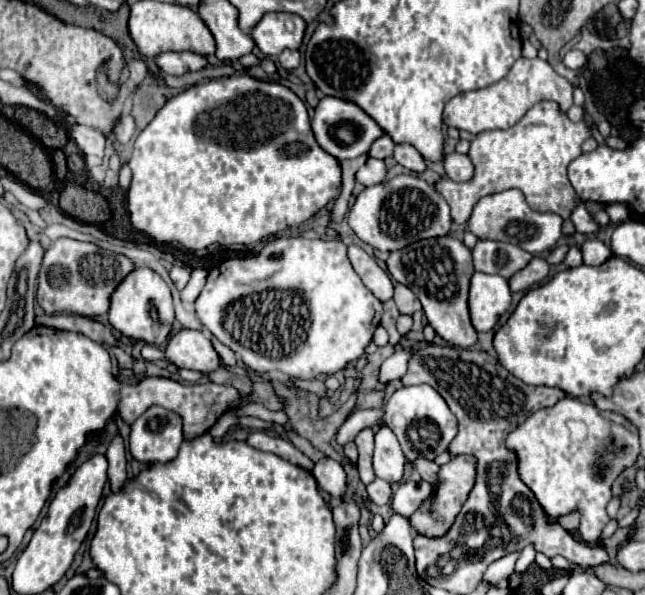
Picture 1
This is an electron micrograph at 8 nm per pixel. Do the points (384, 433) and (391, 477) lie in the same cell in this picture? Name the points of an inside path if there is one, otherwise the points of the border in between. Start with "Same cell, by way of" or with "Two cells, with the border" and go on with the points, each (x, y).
Same cell, by way of (395, 455)

